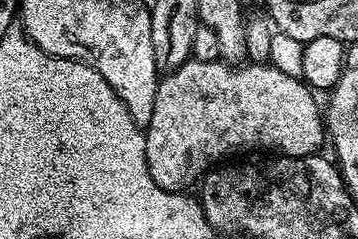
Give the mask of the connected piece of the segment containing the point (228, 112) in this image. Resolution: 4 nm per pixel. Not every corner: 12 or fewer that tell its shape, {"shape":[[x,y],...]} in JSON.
{"shape":[[273,63],[159,79],[148,174],[186,192],[233,152],[312,156],[315,89]]}

